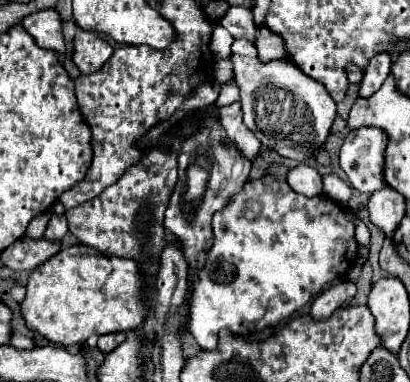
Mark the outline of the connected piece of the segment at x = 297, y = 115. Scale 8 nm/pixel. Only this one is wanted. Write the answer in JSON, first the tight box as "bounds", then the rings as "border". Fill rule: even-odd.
{"bounds":[230,38,336,160],"border":[[[244,38],[232,44],[230,62],[234,68],[234,82],[240,88],[244,124],[254,132],[256,138],[260,138],[262,146],[272,148],[280,156],[292,160],[296,160],[296,150],[306,150],[304,158],[308,158],[316,152],[312,148],[314,144],[316,148],[324,146],[336,118],[336,104],[320,82],[306,76],[292,60],[262,62],[256,46]]]}

